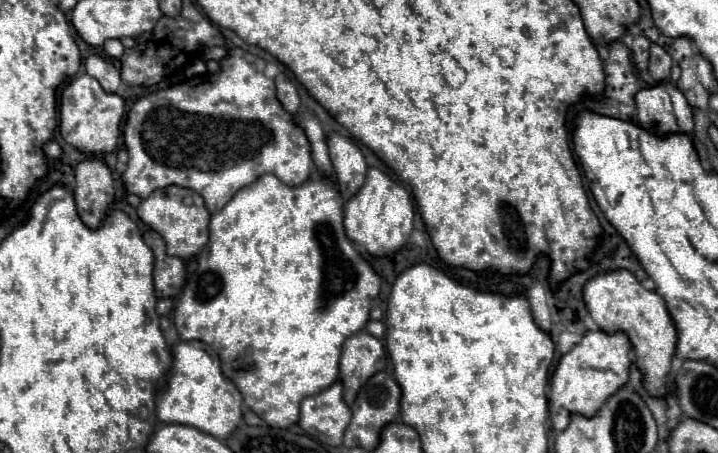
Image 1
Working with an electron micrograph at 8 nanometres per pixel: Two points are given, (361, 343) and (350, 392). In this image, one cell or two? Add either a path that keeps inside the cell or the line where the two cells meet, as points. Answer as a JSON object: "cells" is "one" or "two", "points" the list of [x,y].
{"cells":"one","points":[[350,346]]}

